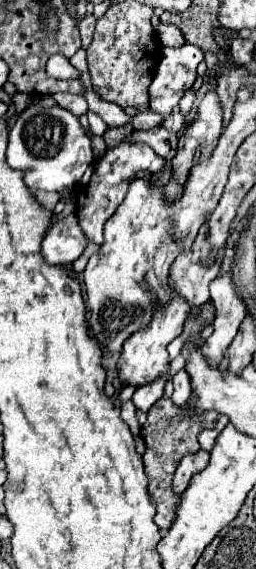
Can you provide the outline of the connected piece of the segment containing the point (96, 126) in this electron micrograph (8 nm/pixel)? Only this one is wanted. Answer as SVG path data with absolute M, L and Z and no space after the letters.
M90 110L86 115L90 126L90 132L93 135L103 136L107 129L107 125L104 123L101 117Z

